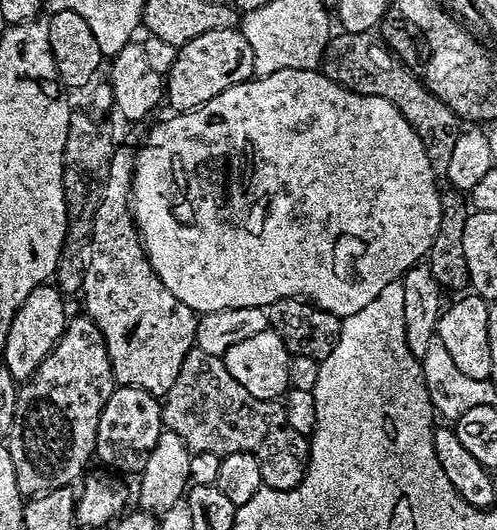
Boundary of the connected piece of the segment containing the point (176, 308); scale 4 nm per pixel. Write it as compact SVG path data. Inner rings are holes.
M122 185L122 193L118 193L118 197L114 197L110 189L105 189L105 195L102 196L101 203L93 215L89 261L85 265L80 293L81 296L84 295L85 314L92 318L104 335L109 361L113 363L115 382L119 386L136 386L152 395L163 397L176 381L184 355L195 346L198 317L194 310L186 303L181 303L172 291L168 291L160 283L135 227L129 201L122 201L122 197L130 197L130 188L126 185Z

